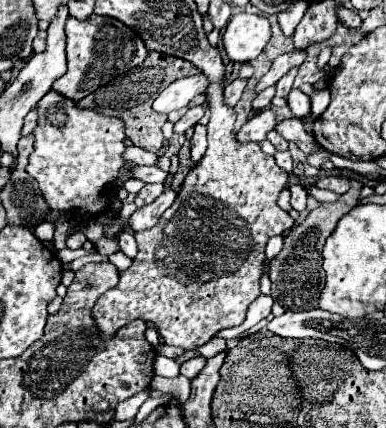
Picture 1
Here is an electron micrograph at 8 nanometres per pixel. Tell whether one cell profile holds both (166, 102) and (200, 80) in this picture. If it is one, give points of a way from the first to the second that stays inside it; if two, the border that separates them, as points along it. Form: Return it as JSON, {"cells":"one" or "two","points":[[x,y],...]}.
{"cells":"one","points":[[184,94]]}

